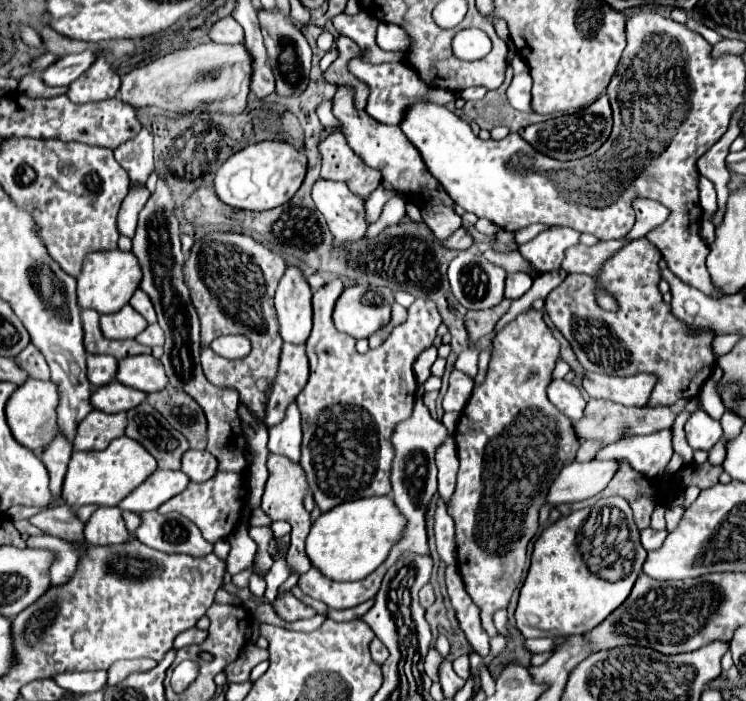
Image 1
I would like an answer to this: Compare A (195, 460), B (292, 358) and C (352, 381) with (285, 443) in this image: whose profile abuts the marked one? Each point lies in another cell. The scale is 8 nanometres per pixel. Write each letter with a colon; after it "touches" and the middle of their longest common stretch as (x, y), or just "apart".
A: apart
B: touches (284, 417)
C: touches (301, 430)

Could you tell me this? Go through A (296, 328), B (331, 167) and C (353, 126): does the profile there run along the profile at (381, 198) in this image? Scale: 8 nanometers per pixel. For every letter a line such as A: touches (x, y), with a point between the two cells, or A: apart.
A: apart
B: touches (373, 191)
C: touches (390, 185)

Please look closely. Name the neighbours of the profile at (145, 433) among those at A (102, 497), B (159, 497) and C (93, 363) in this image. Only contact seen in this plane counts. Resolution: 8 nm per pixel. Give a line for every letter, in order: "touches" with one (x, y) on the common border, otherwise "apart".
A: touches (143, 447)
B: touches (169, 469)
C: apart

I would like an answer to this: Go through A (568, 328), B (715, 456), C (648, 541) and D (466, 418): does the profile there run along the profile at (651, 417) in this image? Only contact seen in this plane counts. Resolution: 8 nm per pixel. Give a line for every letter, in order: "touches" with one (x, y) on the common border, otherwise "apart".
A: touches (674, 403)
B: apart
C: apart
D: touches (576, 432)

